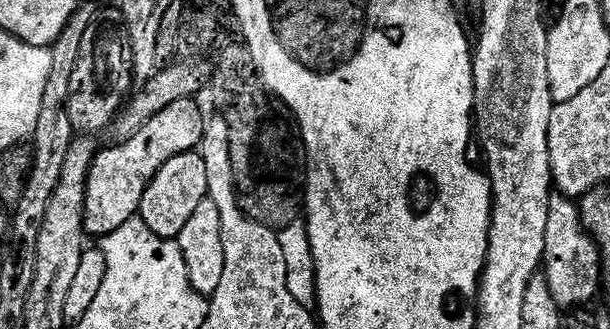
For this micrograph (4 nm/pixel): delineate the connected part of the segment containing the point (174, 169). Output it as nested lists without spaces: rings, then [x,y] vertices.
[[[198,150],[181,153],[177,157],[165,161],[165,165],[161,165],[161,169],[151,179],[151,184],[147,186],[145,193],[141,197],[138,218],[143,219],[145,225],[149,225],[149,229],[153,229],[153,233],[157,233],[157,237],[178,240],[181,229],[185,229],[185,224],[189,222],[189,217],[193,217],[193,212],[197,210],[197,205],[201,205],[201,201],[205,201],[209,197],[207,194],[208,185],[209,173],[205,169],[202,154]]]

